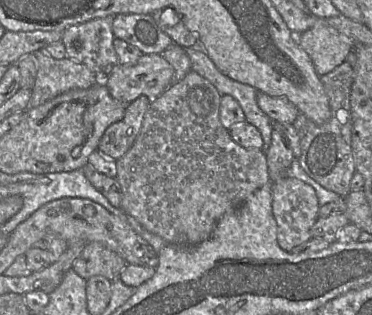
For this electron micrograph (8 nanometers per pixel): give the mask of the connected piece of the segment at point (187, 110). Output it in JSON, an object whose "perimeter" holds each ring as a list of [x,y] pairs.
{"perimeter":[[[190,71],[181,81],[173,83],[157,99],[153,100],[144,116],[140,132],[129,151],[116,161],[117,175],[122,200],[120,208],[135,218],[146,230],[163,238],[169,244],[193,246],[209,239],[218,221],[228,212],[241,206],[258,189],[270,185],[265,153],[261,149],[245,149],[233,141],[229,130],[220,122],[220,102],[222,95],[204,77]]]}

